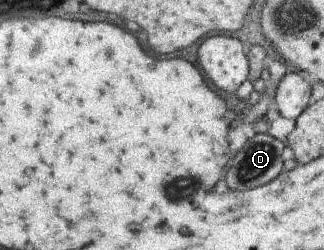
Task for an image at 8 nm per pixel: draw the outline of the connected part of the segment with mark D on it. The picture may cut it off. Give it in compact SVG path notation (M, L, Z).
M269 134L251 137L229 159L224 180L230 190L250 190L278 176L282 171L281 151L284 144Z

